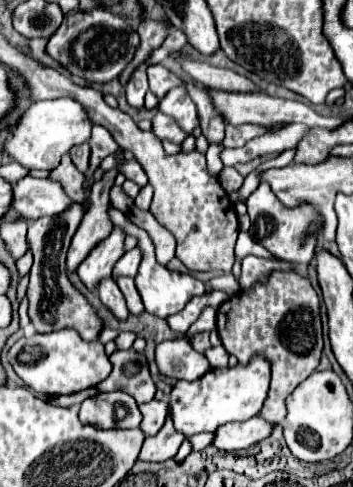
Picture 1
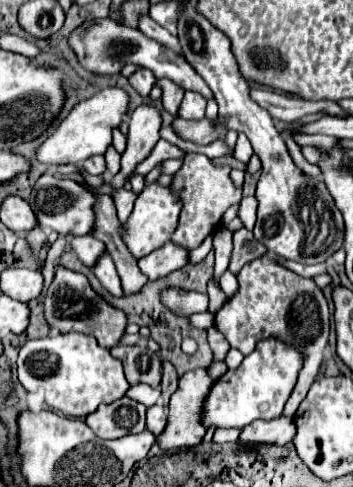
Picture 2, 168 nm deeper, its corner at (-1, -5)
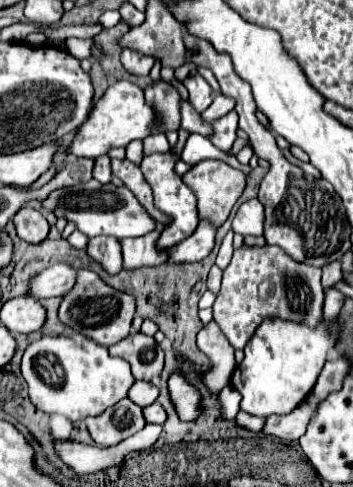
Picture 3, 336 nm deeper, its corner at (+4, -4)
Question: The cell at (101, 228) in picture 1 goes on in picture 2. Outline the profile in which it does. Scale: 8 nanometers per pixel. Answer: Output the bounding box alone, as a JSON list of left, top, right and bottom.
[111,104,163,188]

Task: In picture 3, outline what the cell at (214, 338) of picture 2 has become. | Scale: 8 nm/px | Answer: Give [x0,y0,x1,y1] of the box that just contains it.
[198,321,236,395]

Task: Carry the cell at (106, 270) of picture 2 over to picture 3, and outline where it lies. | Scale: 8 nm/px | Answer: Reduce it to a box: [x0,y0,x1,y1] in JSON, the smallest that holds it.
[86,237,122,275]

